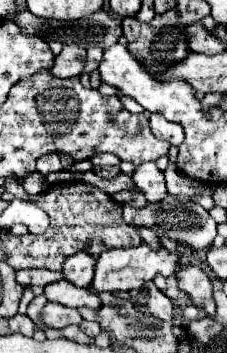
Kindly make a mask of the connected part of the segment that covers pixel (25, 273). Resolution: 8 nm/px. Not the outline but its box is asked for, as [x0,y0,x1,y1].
[17,269,63,287]

